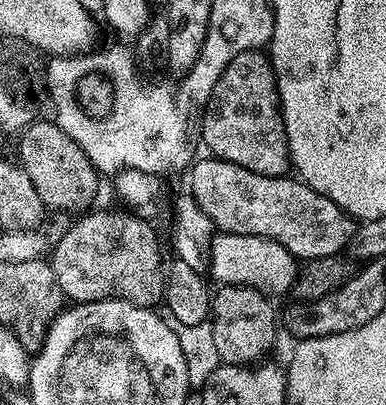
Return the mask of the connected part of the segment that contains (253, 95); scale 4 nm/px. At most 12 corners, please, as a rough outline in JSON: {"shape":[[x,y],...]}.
{"shape":[[237,53],[207,98],[214,158],[292,170],[275,71]]}

